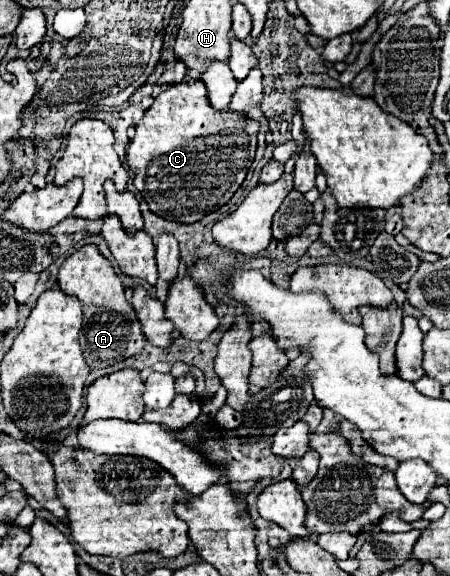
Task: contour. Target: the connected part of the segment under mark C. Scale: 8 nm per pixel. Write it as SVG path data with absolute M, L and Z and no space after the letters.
M187 76L187 80L183 82L167 84L137 124L135 136L127 148L127 164L135 174L135 188L149 204L151 212L175 222L197 222L205 214L229 202L229 198L241 186L255 158L257 132L257 120L233 110L215 110L207 98L207 88L199 78Z

